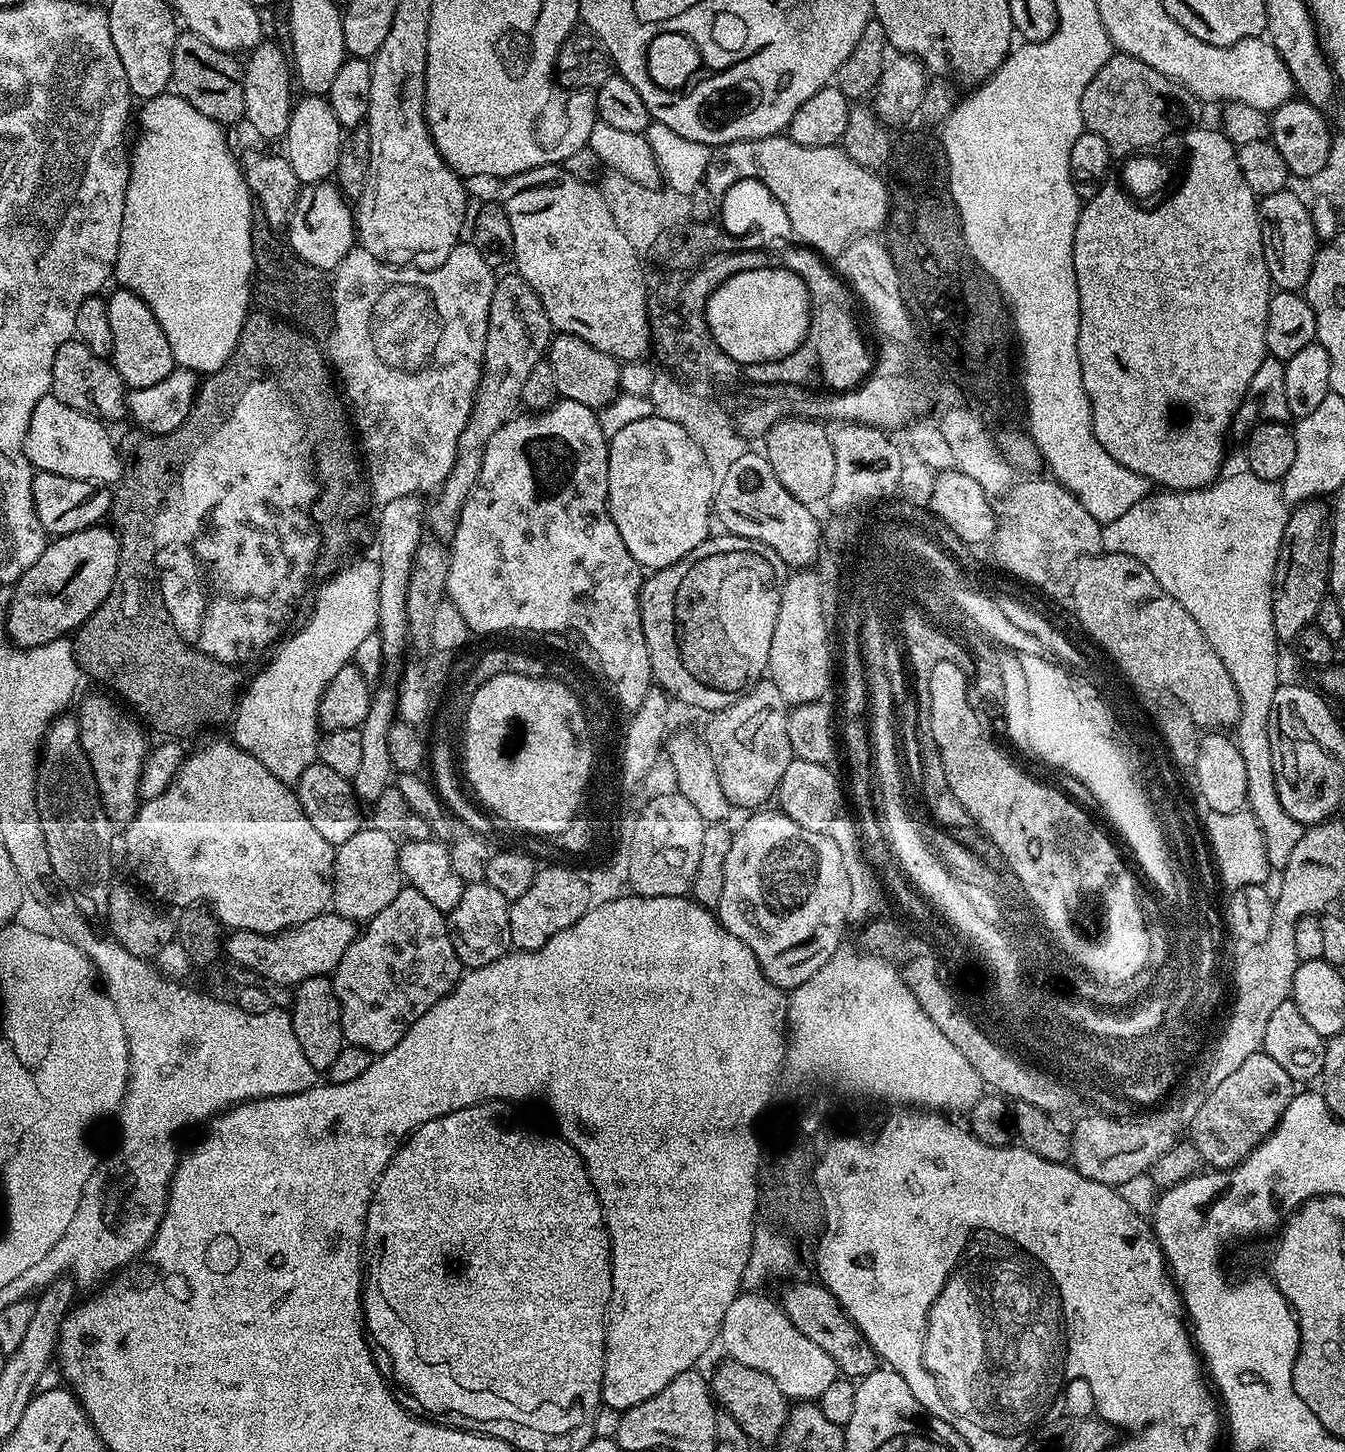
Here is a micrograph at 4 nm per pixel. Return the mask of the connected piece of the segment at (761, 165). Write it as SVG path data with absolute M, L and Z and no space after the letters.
M787 134L719 145L712 153L706 177L706 187L710 194L717 198L724 196L726 190L730 190L734 182L738 182L739 172L748 172L763 191L782 202L790 217L793 237L825 258L835 258L840 250L860 236L880 232L888 220L890 197L887 183L883 179L879 180L880 176L875 171L854 162L840 146L807 148L794 142Z

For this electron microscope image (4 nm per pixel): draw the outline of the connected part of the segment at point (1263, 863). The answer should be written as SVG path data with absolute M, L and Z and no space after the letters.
M1241 810L1230 814L1205 811L1202 816L1202 827L1210 845L1210 855L1218 873L1219 883L1223 887L1225 884L1228 890L1235 890L1269 883L1270 869L1266 858L1266 842L1251 811Z

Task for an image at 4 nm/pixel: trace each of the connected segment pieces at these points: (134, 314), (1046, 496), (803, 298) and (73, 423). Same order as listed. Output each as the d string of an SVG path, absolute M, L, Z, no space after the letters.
M117 287L113 296L107 297L106 315L110 322L110 331L114 337L114 350L110 357L112 365L124 380L129 389L154 386L154 382L162 382L166 374L174 367L170 342L166 342L166 334L162 334L162 326L158 326L158 318L150 310L138 294L129 288Z
M1024 478L1019 482L1013 483L1010 489L1008 489L1006 495L1003 497L1002 502L1004 505L998 510L999 520L997 522L997 534L996 537L996 554L995 554L995 567L1005 568L1009 572L1009 577L1015 578L1017 581L1023 582L1025 585L1031 586L1033 589L1043 591L1048 588L1049 591L1060 592L1070 582L1070 573L1075 569L1078 558L1083 556L1097 556L1102 551L1102 534L1100 533L1102 525L1094 518L1090 518L1090 514L1086 514L1086 506L1082 506L1082 502L1078 502L1078 498L1073 492L1068 491L1062 484L1057 484L1052 478L1046 478L1046 480L1036 480L1040 478Z
M759 268L758 270L741 271L734 274L728 281L722 282L705 306L705 321L714 342L736 360L737 364L757 364L767 360L780 360L789 356L798 345L803 342L808 333L808 291L794 274L785 268Z
M49 394L40 399L38 406L34 406L34 414L30 414L24 453L36 472L95 480L105 486L112 486L124 475L124 461L120 459L114 436L112 440L111 434L104 428L107 428L105 421L82 414Z

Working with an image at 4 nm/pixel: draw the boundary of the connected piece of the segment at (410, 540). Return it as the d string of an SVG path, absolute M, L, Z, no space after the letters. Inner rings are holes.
M419 495L396 498L383 505L380 512L380 575L376 590L376 627L382 642L385 661L398 661L410 644L406 618L406 590L416 551L426 536L426 504ZM424 536L424 537L423 537Z

